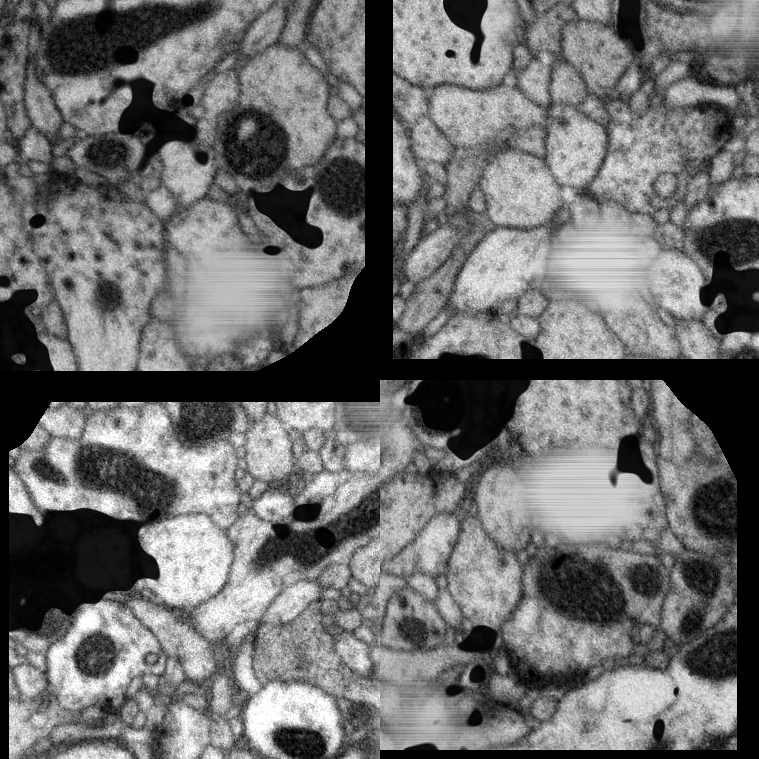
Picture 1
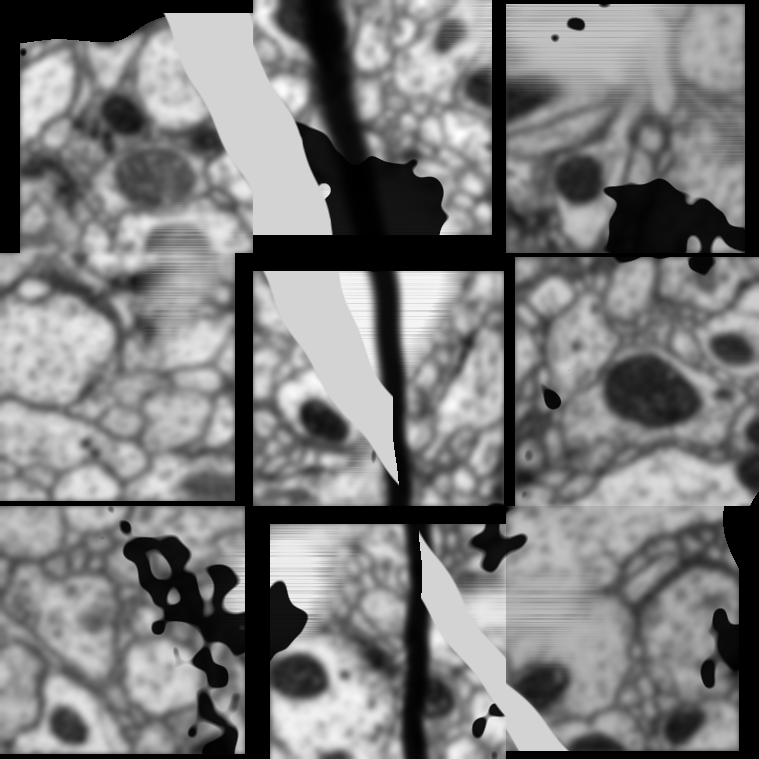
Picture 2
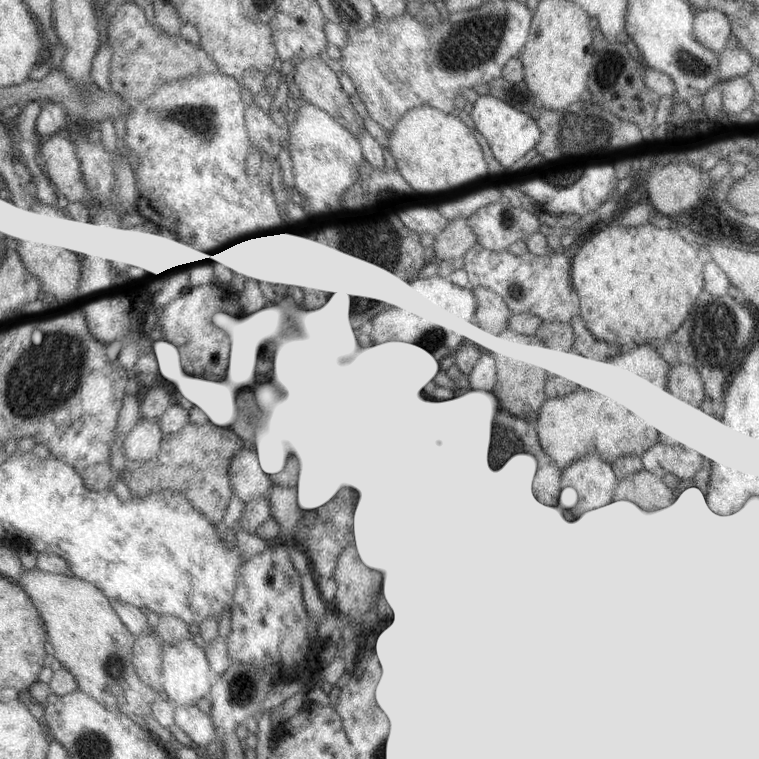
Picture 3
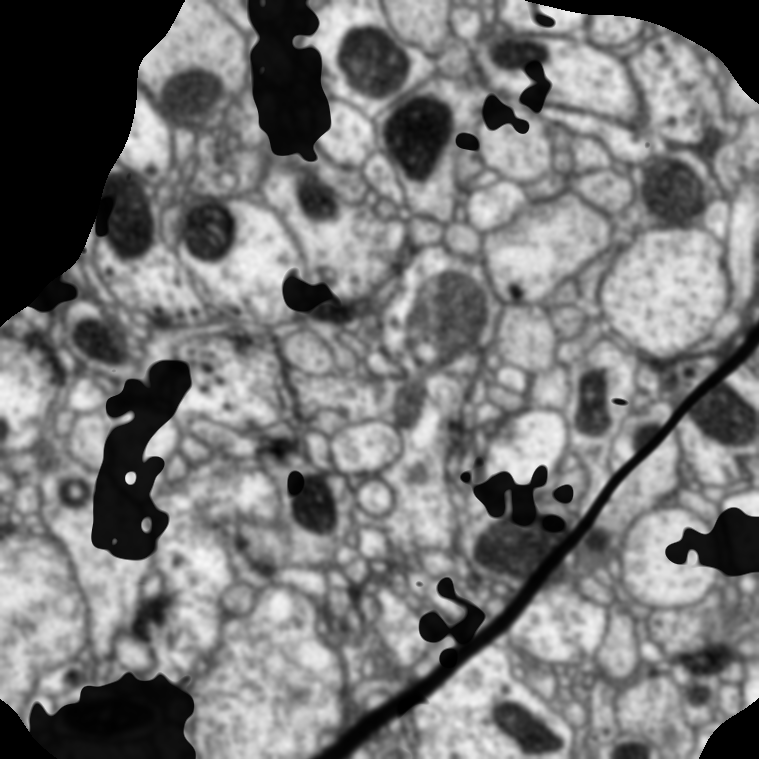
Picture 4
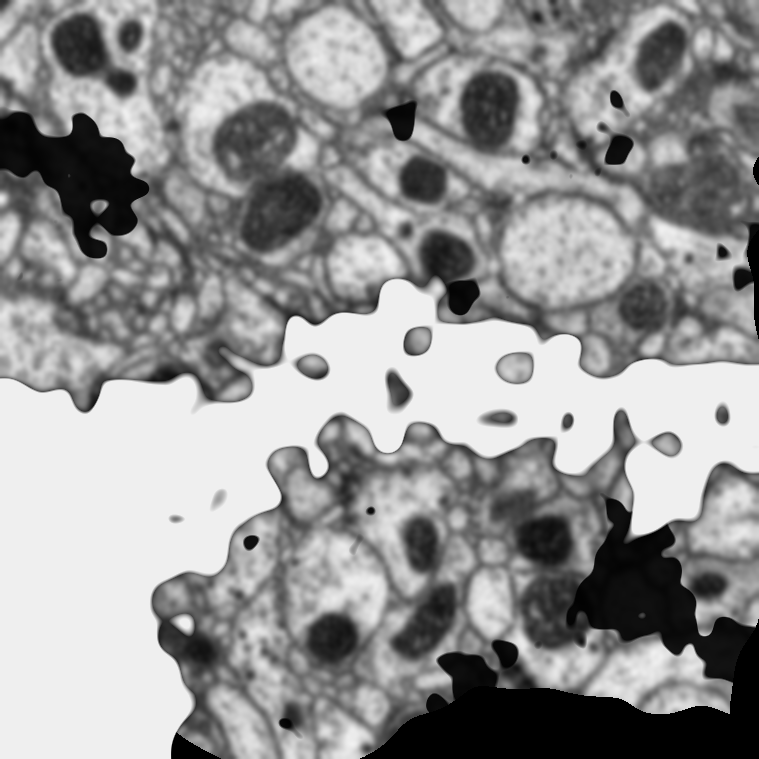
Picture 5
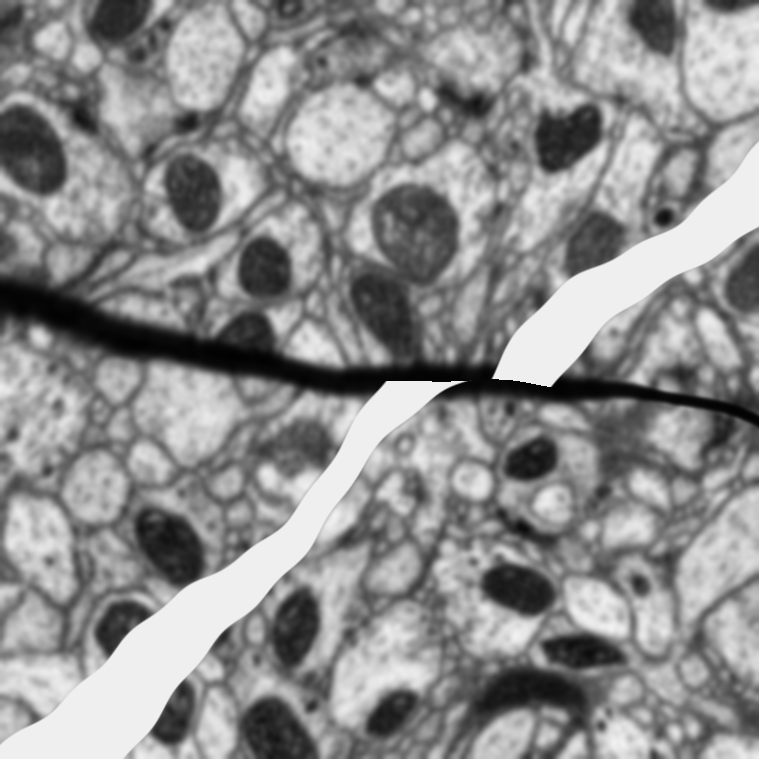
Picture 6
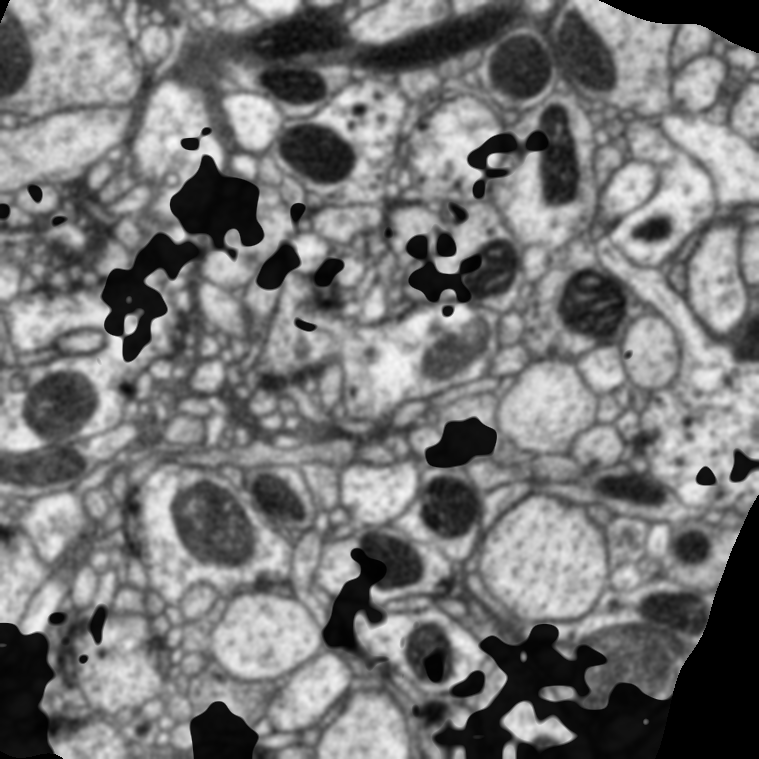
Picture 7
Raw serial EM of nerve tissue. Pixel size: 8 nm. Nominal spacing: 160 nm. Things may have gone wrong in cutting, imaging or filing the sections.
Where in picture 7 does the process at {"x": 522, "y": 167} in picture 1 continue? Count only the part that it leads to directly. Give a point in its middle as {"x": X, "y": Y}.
{"x": 650, "y": 349}

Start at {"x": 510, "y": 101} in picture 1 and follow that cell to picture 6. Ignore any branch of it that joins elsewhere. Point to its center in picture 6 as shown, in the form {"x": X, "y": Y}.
{"x": 192, "y": 407}

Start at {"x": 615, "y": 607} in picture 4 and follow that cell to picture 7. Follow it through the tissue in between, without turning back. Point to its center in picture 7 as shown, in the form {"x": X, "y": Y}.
{"x": 197, "y": 603}

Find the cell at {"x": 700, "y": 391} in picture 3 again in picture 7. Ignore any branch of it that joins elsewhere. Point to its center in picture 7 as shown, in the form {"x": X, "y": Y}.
{"x": 600, "y": 446}

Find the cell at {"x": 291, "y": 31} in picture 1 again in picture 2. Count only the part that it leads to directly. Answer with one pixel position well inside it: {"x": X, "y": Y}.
{"x": 644, "y": 584}

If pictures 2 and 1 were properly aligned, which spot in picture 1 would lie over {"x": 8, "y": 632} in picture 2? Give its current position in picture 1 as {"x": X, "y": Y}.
{"x": 551, "y": 302}

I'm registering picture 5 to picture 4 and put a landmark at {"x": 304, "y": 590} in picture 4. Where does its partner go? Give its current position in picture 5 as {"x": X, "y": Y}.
{"x": 103, "y": 358}

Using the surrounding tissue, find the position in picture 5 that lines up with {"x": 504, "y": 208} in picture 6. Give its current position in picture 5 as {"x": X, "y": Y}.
{"x": 156, "y": 121}

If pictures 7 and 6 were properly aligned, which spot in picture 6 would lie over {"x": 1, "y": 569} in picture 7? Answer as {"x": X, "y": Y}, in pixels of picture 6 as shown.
{"x": 604, "y": 78}

